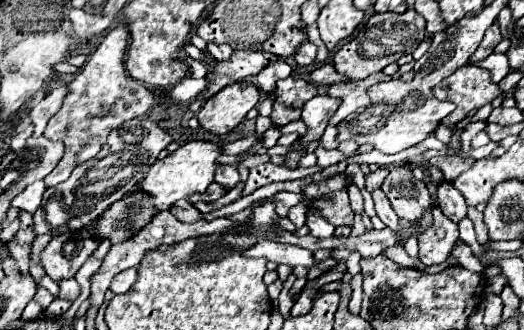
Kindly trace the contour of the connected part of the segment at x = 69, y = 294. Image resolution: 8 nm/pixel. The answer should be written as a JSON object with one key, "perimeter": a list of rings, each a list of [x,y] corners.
{"perimeter":[[[71,278],[71,280],[63,280],[61,284],[59,284],[59,288],[61,288],[61,292],[59,292],[59,298],[63,298],[63,300],[71,300],[71,302],[75,302],[77,298],[79,298],[79,284],[77,284],[77,280],[75,278]]]}

